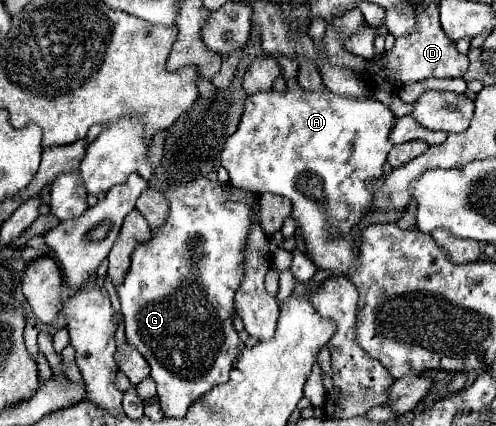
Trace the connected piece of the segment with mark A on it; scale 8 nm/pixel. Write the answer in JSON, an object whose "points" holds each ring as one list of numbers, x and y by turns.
{"points":[[302,88,258,92,246,98,238,130,224,144,222,166,228,170,234,188,256,196,272,192,290,198,292,216,298,220,310,260,318,268,328,270,330,276,346,276,358,258,352,228,360,222,372,202,372,192,368,190,366,180,378,180,384,174,382,166,392,148,388,138,392,126,392,110,374,98,346,98,330,90,306,92]]}

